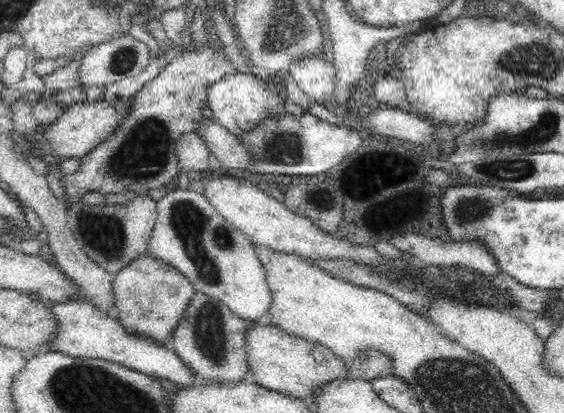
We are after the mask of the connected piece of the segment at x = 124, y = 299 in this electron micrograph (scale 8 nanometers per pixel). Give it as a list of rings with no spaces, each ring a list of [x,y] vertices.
[[[145,256],[132,261],[113,279],[113,296],[120,314],[117,319],[126,330],[143,334],[156,342],[170,343],[172,329],[184,314],[189,298],[195,292],[193,284],[171,264]]]

